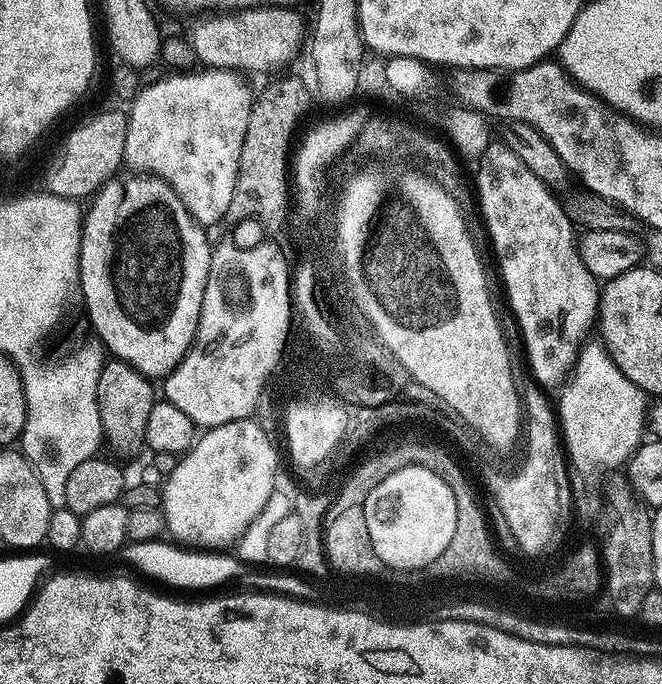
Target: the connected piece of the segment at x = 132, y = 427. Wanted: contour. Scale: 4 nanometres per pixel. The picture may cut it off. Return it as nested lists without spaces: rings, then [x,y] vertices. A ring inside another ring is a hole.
[[[109,359],[98,378],[98,414],[104,431],[103,443],[108,444],[120,456],[136,456],[145,451],[146,422],[150,410],[156,403],[157,393],[152,393],[153,381],[138,370],[134,370],[125,360]]]

